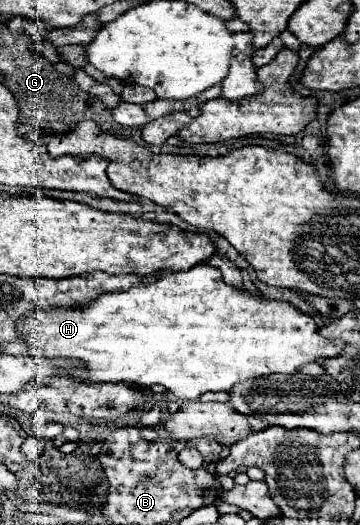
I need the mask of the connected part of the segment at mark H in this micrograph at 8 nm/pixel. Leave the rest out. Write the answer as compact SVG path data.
M204 263L196 265L188 271L174 271L174 273L160 271L158 279L152 281L152 283L140 283L140 285L134 285L126 291L112 291L112 293L106 293L106 295L98 295L98 299L92 299L92 303L82 305L82 307L72 307L72 309L70 307L58 307L58 309L50 309L50 311L34 311L28 317L18 319L16 331L26 341L28 349L30 349L28 351L30 357L36 357L40 361L42 359L74 359L74 361L78 361L80 365L72 367L70 373L68 373L68 377L72 377L76 381L82 381L86 385L136 383L136 385L142 385L142 387L152 387L152 385L158 383L158 385L164 385L170 393L174 393L178 399L186 399L186 401L198 399L206 391L230 391L234 383L246 381L250 377L264 377L264 375L270 375L270 373L296 373L302 365L314 363L314 361L320 361L320 359L326 359L326 357L336 357L344 349L342 341L330 341L330 339L322 337L310 315L304 315L302 311L294 309L292 305L288 305L284 301L266 301L266 299L256 297L248 291L232 289L230 285L224 283L224 279L222 279L222 275L216 267L210 267L210 265L204 265Z

